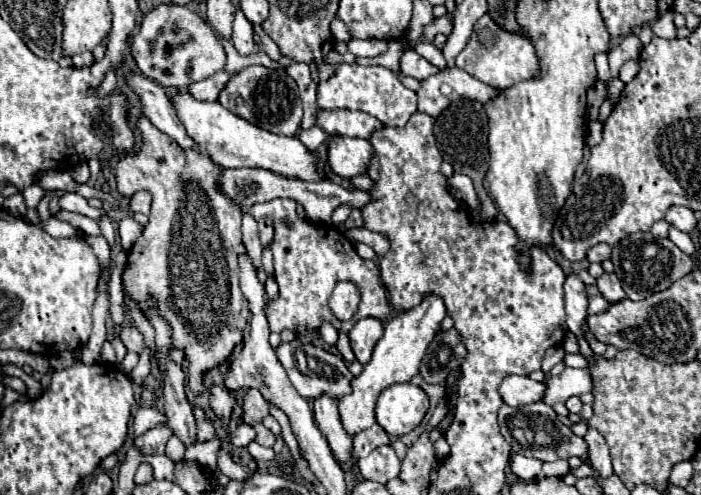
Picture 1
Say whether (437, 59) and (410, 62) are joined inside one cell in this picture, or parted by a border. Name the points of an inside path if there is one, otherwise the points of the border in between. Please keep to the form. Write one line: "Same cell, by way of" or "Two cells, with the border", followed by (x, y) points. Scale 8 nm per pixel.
Two cells, with the border (413, 47), (416, 53), (419, 53), (419, 55), (425, 57), (425, 59), (427, 59), (432, 65), (435, 65), (440, 70)

